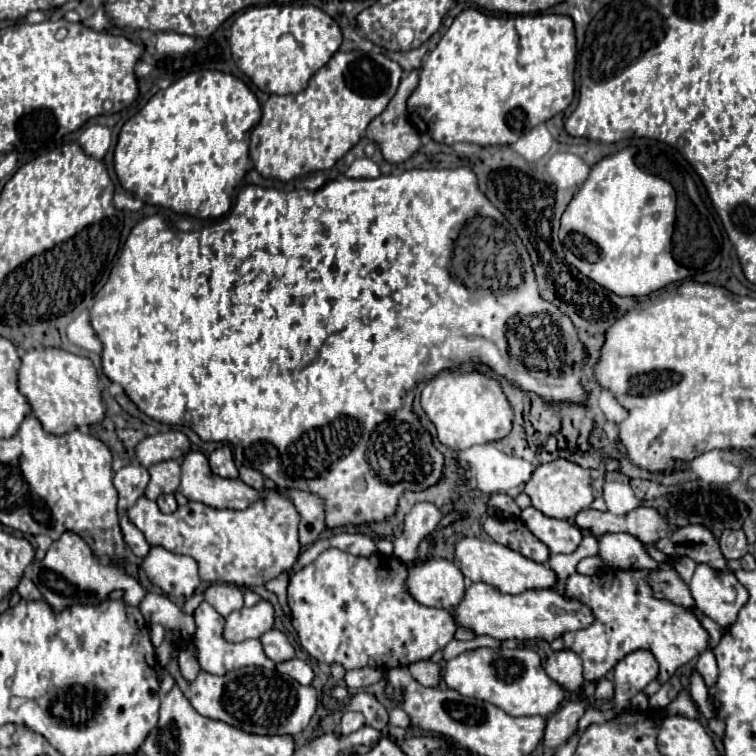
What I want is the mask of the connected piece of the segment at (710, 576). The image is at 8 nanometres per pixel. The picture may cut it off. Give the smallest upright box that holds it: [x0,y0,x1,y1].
[689,564,747,628]

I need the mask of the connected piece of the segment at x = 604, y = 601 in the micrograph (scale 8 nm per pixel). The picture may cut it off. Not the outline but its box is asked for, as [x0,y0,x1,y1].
[563,568,707,684]

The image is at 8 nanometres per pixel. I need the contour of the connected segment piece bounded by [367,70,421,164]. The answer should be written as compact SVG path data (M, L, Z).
M417 70L409 72L401 80L397 94L391 98L385 112L367 126L367 138L379 144L383 158L391 164L409 160L421 146L419 132L407 120L405 110L407 98L417 88L417 82Z

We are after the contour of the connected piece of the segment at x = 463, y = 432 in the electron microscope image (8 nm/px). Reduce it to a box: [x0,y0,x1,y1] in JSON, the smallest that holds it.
[421,370,513,452]

